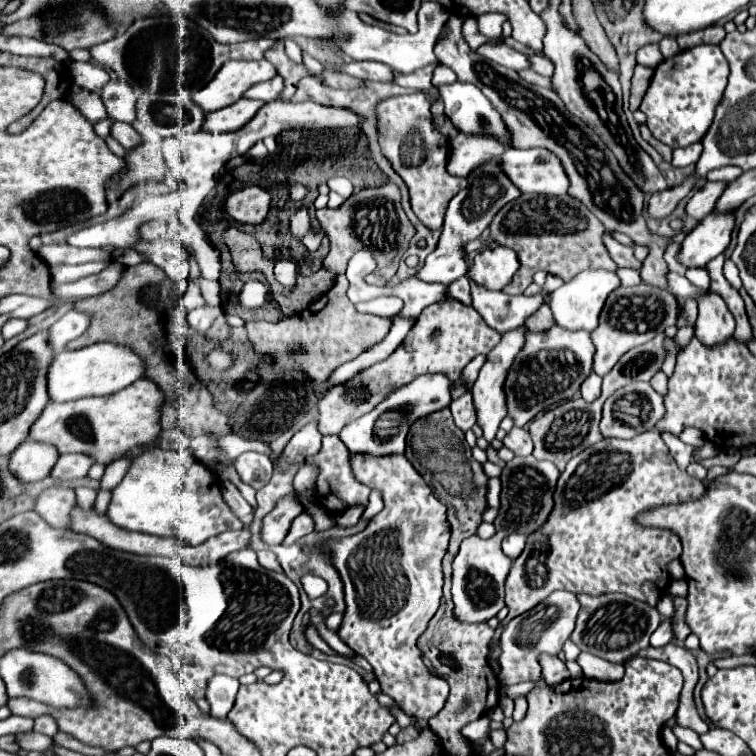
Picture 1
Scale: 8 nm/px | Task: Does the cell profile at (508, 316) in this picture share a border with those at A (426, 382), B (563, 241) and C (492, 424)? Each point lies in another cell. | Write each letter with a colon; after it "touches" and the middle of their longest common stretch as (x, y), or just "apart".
A: apart
B: touches (511, 294)
C: touches (512, 329)

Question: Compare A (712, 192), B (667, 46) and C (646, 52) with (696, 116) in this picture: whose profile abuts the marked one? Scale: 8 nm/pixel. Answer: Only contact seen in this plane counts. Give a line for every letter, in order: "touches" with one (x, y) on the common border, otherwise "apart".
A: apart
B: touches (673, 56)
C: touches (658, 63)

